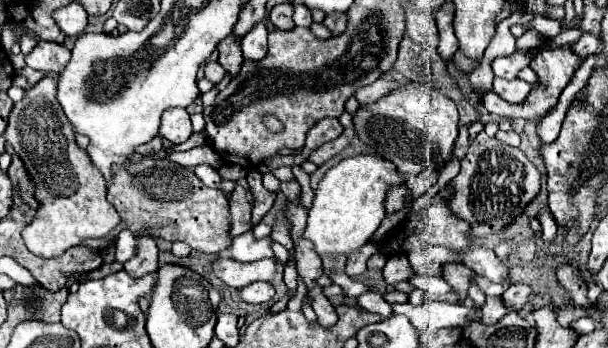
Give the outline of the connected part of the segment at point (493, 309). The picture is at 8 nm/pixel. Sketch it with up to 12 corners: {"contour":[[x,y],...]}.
{"contour":[[486,298],[478,322],[496,324],[508,308],[500,298]]}

